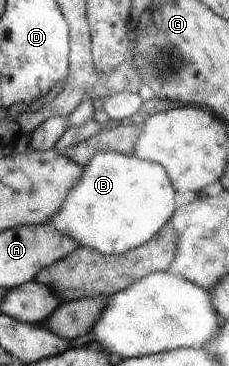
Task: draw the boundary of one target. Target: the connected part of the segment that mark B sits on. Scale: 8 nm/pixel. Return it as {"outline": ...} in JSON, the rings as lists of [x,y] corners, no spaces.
{"outline":[[[98,152],[82,169],[69,201],[65,201],[65,209],[51,221],[59,233],[73,237],[80,247],[120,256],[152,240],[175,209],[175,185],[168,171],[156,162],[116,152]]]}

